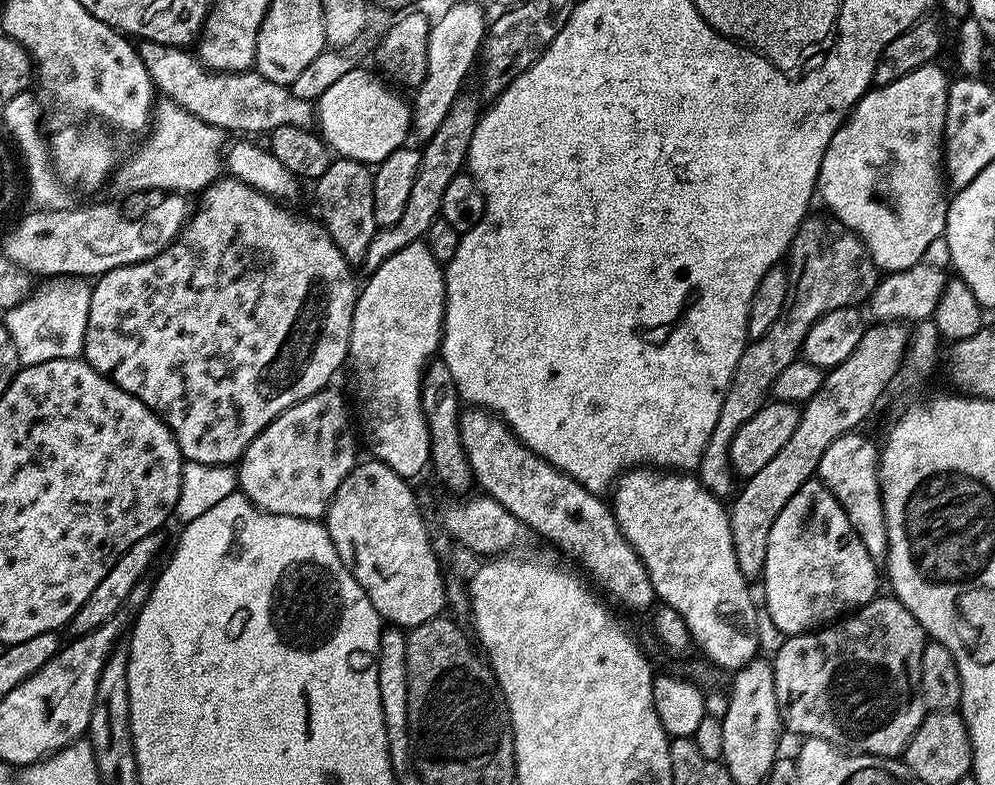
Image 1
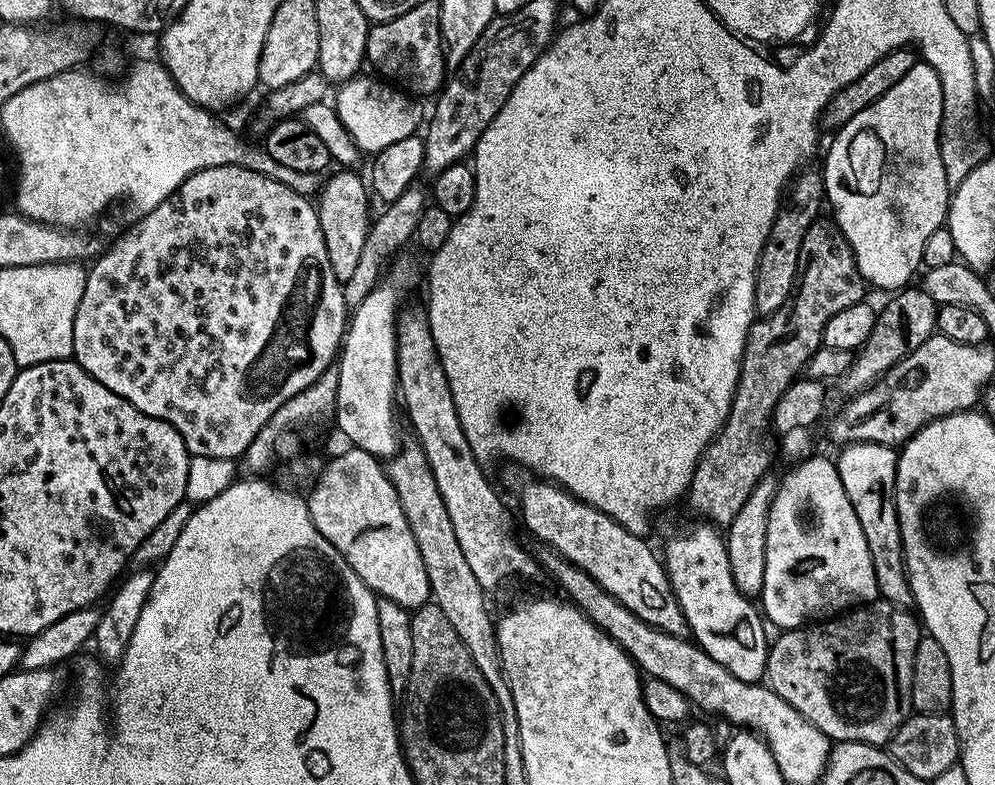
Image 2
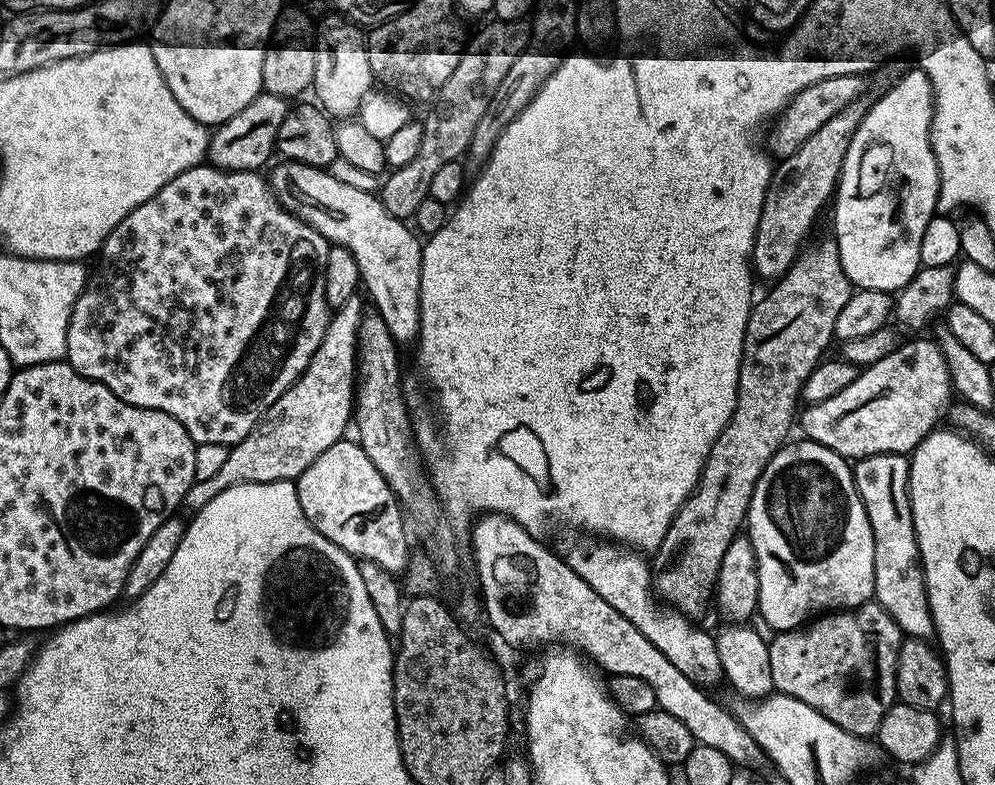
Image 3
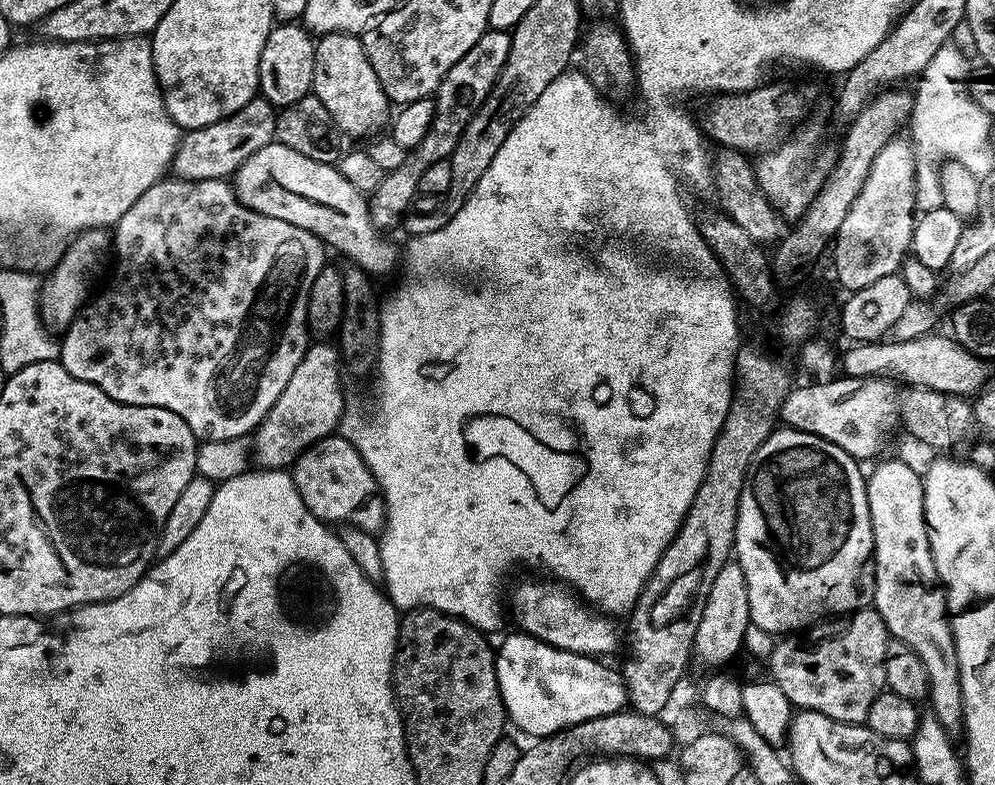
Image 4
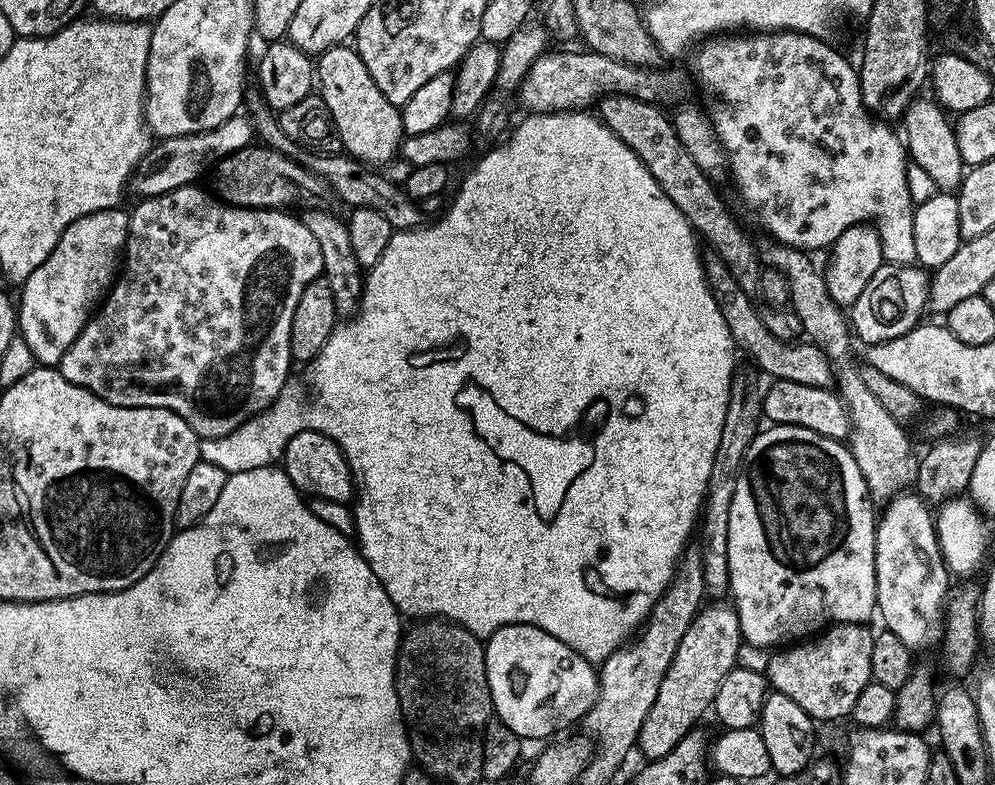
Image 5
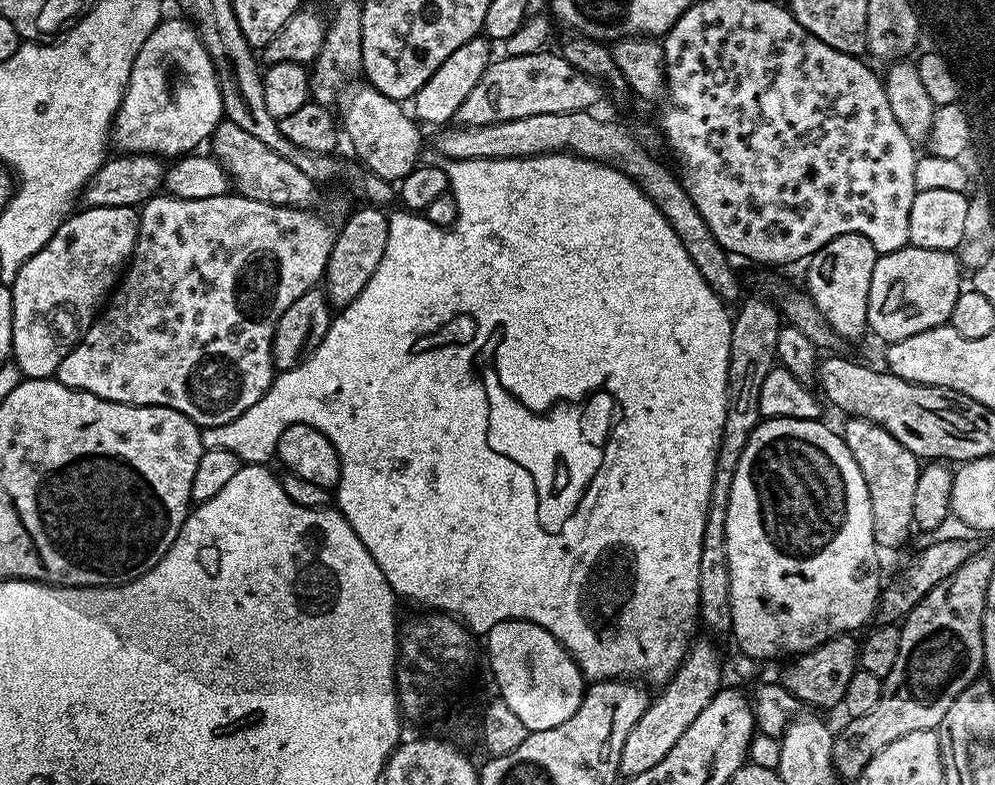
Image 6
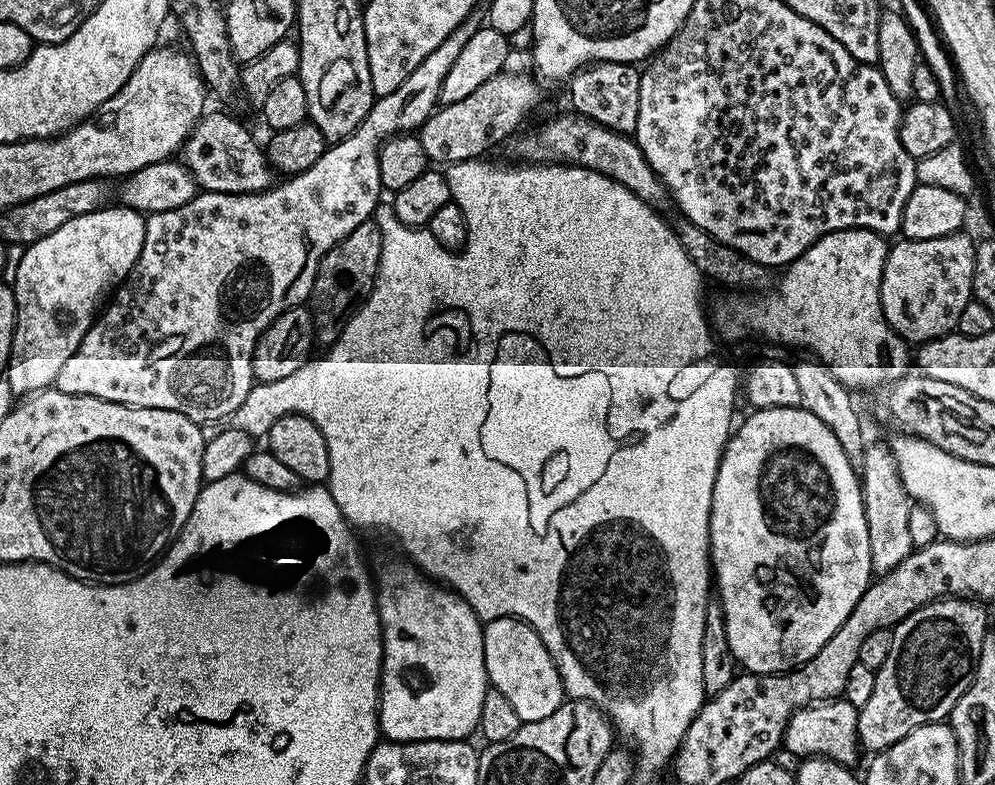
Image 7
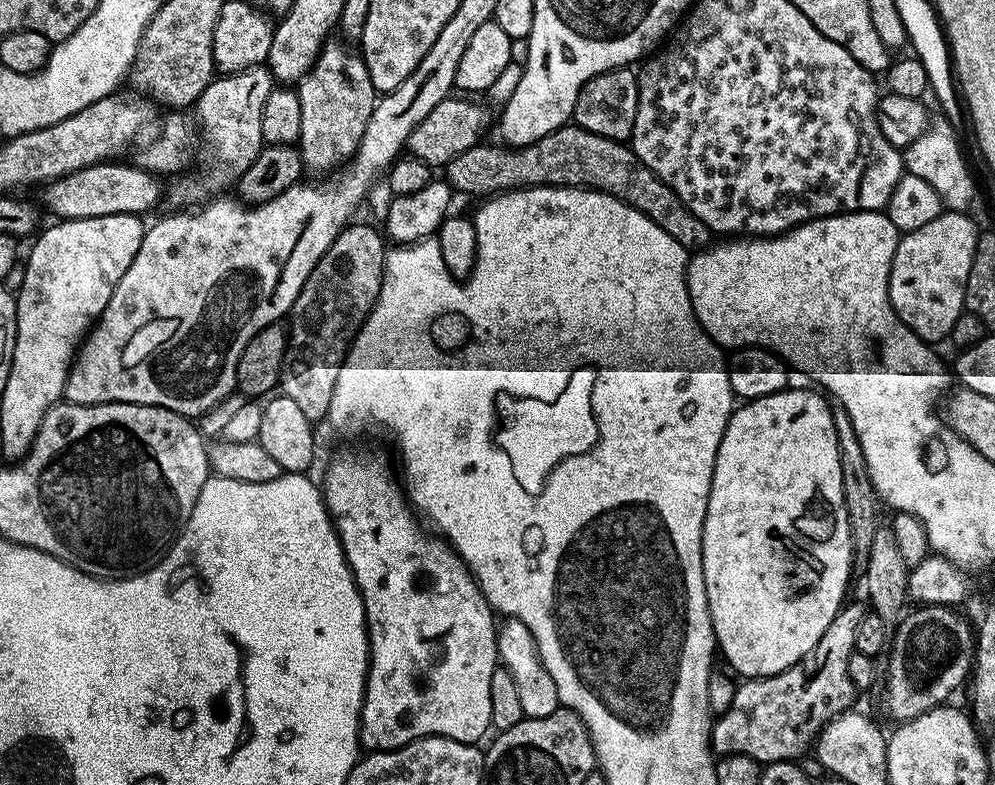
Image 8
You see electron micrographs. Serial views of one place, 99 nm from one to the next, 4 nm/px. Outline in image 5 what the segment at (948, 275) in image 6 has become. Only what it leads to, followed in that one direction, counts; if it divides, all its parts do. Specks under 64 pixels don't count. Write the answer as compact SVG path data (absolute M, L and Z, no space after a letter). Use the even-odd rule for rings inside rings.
M887 262L881 264L874 274L874 278L870 278L870 282L866 282L866 290L862 290L862 294L858 294L858 298L850 306L851 331L857 337L860 335L864 339L865 345L886 342L890 338L906 335L912 328L921 323L922 317L920 315L925 315L928 307L929 283L929 273L923 267L911 264L889 264Z

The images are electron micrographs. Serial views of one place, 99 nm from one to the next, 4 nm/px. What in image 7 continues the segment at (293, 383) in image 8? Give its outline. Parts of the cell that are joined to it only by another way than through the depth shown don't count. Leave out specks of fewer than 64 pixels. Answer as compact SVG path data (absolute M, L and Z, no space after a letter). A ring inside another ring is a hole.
M370 219L354 226L354 230L346 234L346 238L339 240L324 255L318 266L318 274L314 278L310 297L311 307L316 311L314 328L318 333L319 343L321 340L324 346L332 345L337 338L338 329L345 328L348 320L356 313L356 309L368 299L372 287L376 285L376 271L380 268L381 250L380 226Z

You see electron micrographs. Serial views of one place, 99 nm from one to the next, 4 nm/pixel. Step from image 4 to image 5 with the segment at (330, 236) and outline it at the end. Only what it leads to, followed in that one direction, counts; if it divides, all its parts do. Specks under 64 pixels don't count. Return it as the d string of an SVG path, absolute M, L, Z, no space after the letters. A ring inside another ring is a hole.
M249 146L230 154L214 169L219 199L237 208L274 208L288 210L291 204L324 206L330 199L329 185L308 172L297 161L283 156L267 146Z

